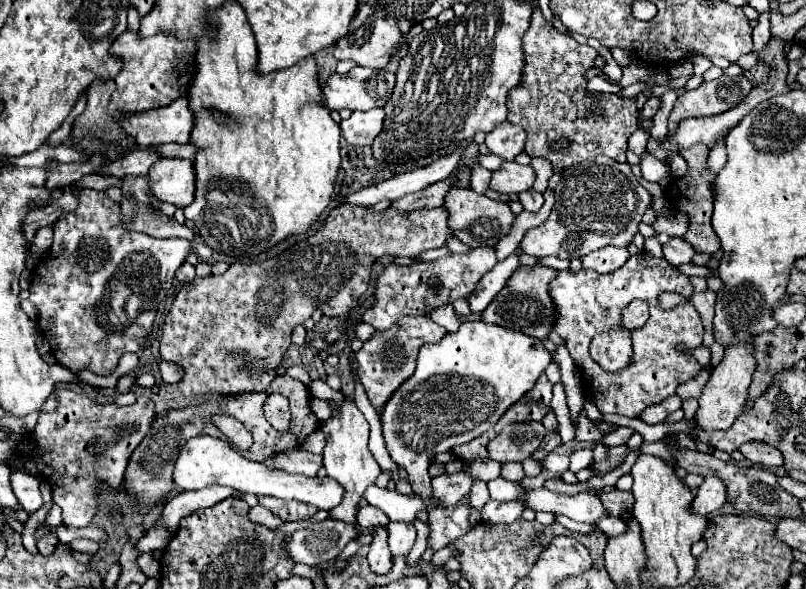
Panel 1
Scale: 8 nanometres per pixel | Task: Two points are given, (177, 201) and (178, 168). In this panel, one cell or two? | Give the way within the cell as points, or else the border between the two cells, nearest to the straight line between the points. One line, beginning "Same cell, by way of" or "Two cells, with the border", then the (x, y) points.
Same cell, by way of (177, 185)

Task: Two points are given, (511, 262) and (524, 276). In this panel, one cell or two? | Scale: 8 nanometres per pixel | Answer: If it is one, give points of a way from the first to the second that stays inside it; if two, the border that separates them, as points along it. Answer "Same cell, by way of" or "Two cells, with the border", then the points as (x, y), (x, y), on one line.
Two cells, with the border (482, 314), (519, 265)

